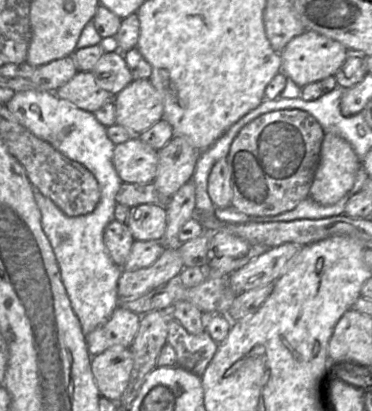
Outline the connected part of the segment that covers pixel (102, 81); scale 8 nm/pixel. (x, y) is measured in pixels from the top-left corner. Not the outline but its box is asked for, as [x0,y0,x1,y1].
[91,51,134,96]

